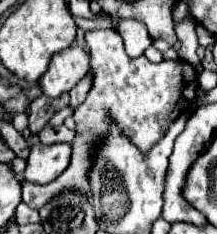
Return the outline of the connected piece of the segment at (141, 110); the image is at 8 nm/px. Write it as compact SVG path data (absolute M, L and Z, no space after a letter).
M92 29L86 31L86 43L90 47L90 67L94 73L92 89L88 91L86 101L74 111L76 121L76 137L72 141L72 157L70 165L62 175L58 175L48 185L30 185L22 181L22 201L26 201L34 209L42 209L52 197L60 197L66 191L78 193L92 201L92 185L90 185L90 165L94 165L94 151L98 149L98 137L102 137L102 129L106 129L106 121L114 121L126 137L142 153L148 153L166 133L168 125L182 113L184 105L184 89L188 87L188 75L196 75L196 69L182 59L150 63L144 55L138 59L130 59L124 51L122 37L113 29Z

